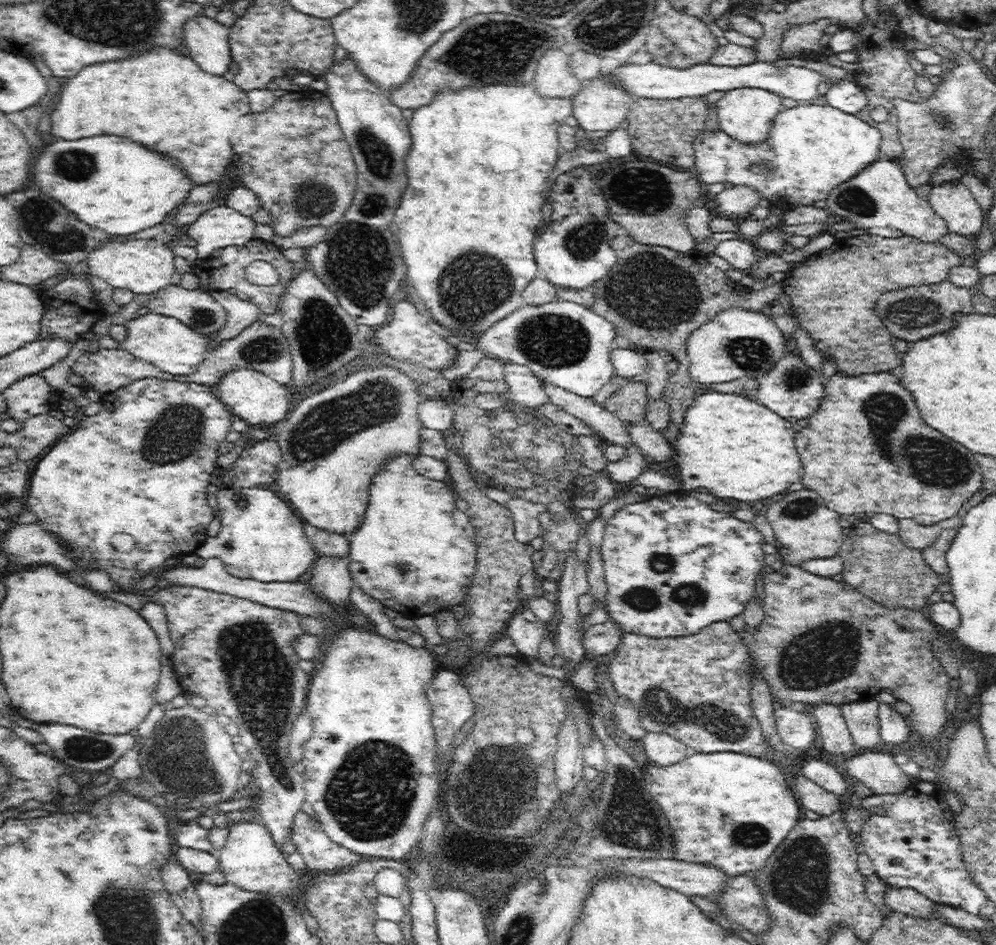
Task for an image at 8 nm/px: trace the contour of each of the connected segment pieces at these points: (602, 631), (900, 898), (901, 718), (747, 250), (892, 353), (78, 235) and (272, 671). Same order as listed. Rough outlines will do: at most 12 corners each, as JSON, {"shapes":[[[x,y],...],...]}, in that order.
{"shapes":[[[611,619],[586,629],[586,659],[604,657],[620,644],[622,630]],[[889,887],[891,912],[939,917],[936,903],[913,888]],[[885,703],[877,711],[879,735],[888,745],[907,740],[905,715]],[[738,239],[719,242],[714,252],[745,273],[760,253]],[[912,236],[836,237],[783,280],[790,312],[848,376],[898,372],[880,294],[964,258]],[[38,188],[8,196],[26,245],[63,266],[106,242]],[[159,584],[184,692],[236,720],[278,848],[306,801],[288,753],[300,615]]]}

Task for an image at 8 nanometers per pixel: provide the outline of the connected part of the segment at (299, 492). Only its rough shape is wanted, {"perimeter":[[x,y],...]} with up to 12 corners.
{"perimeter":[[352,370],[275,425],[280,496],[349,538],[386,460],[420,454],[419,383]]}

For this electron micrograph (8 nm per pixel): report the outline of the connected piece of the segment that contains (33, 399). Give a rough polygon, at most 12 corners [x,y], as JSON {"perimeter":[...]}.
{"perimeter":[[41,373],[3,390],[11,418],[23,423],[59,405],[61,391]]}

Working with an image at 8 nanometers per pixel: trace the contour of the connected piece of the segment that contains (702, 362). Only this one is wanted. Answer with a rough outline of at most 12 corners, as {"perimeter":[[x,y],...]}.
{"perimeter":[[718,312],[686,339],[693,384],[760,380],[791,348],[769,314]]}

